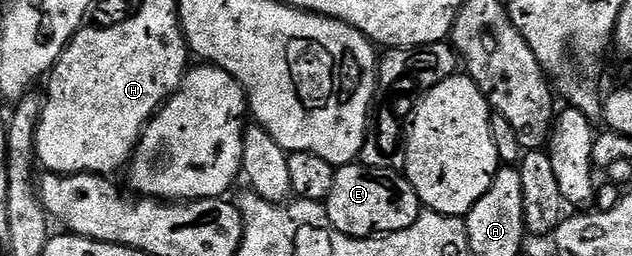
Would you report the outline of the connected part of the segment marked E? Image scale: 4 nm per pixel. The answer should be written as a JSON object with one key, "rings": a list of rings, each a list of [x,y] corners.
{"rings":[[[362,164],[336,169],[333,192],[329,192],[325,205],[333,228],[350,238],[396,234],[414,224],[421,213],[419,197],[407,177],[389,170],[371,170]]]}

